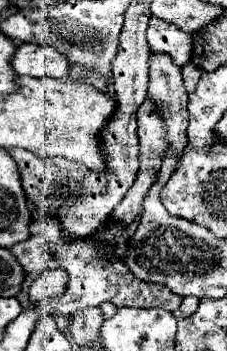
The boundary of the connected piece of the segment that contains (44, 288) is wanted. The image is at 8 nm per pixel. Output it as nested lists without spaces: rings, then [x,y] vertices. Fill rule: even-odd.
[[[52,270],[50,274],[44,274],[30,288],[30,304],[34,306],[34,302],[40,302],[42,298],[62,294],[62,286],[66,286],[66,274],[62,274],[62,270]]]

